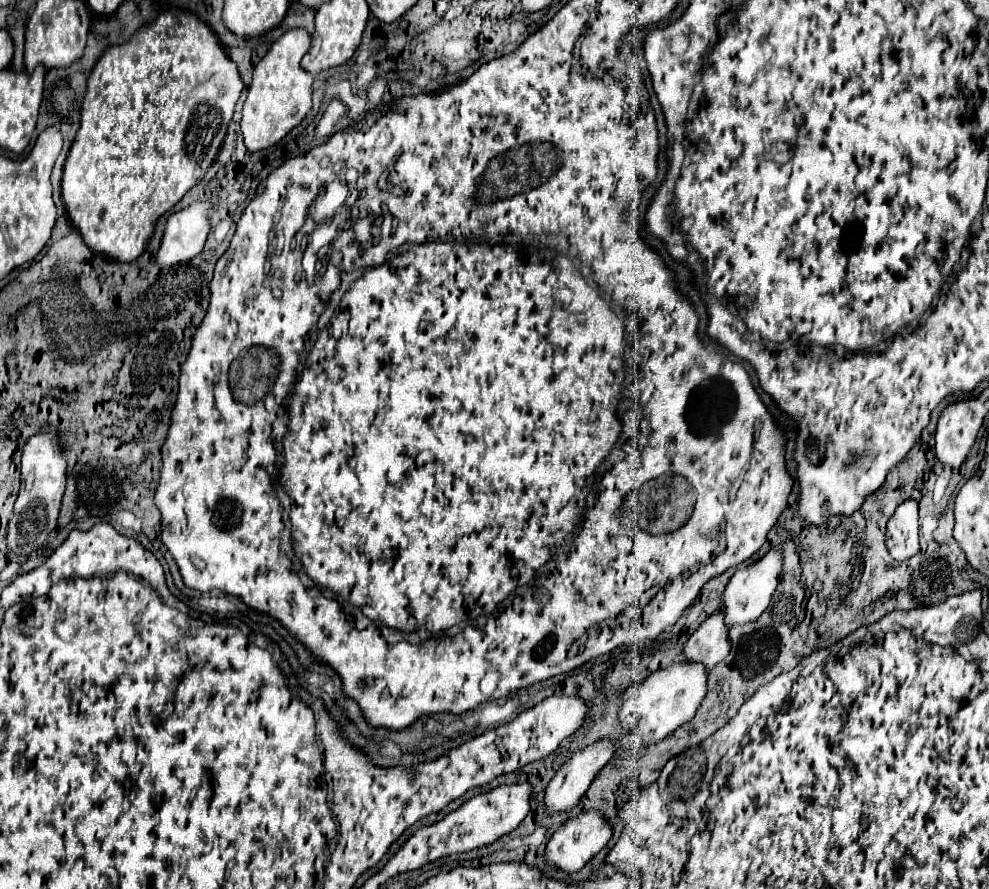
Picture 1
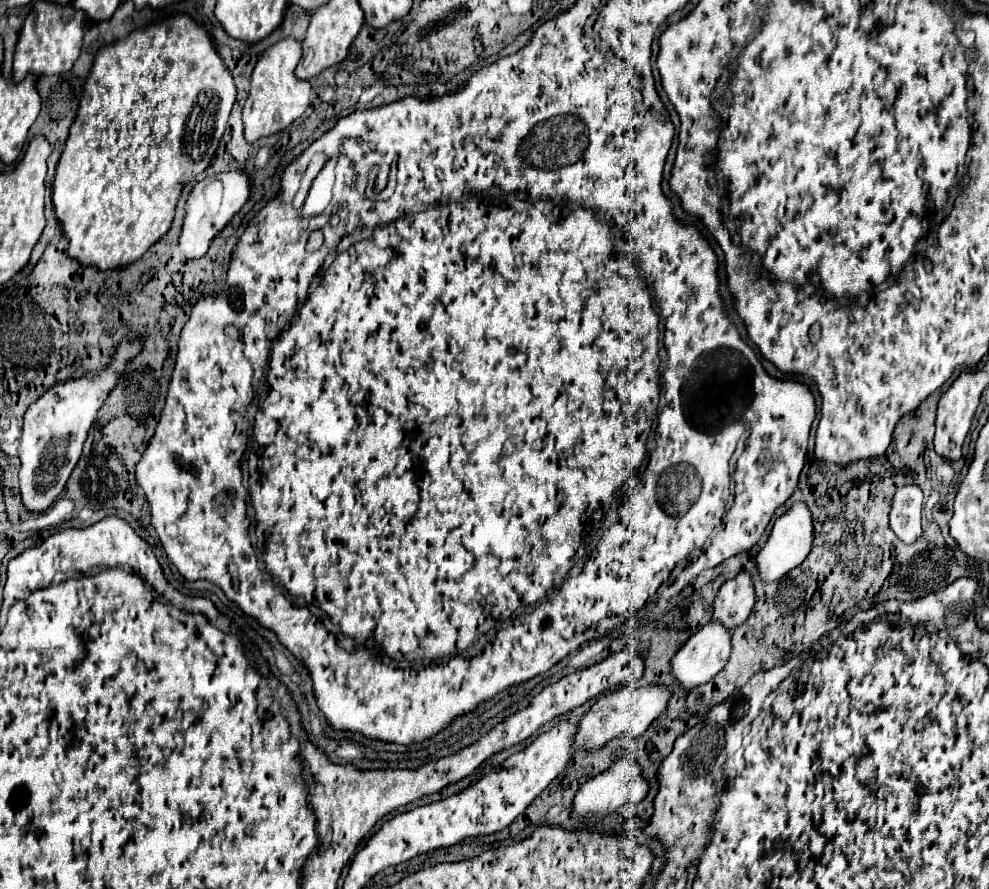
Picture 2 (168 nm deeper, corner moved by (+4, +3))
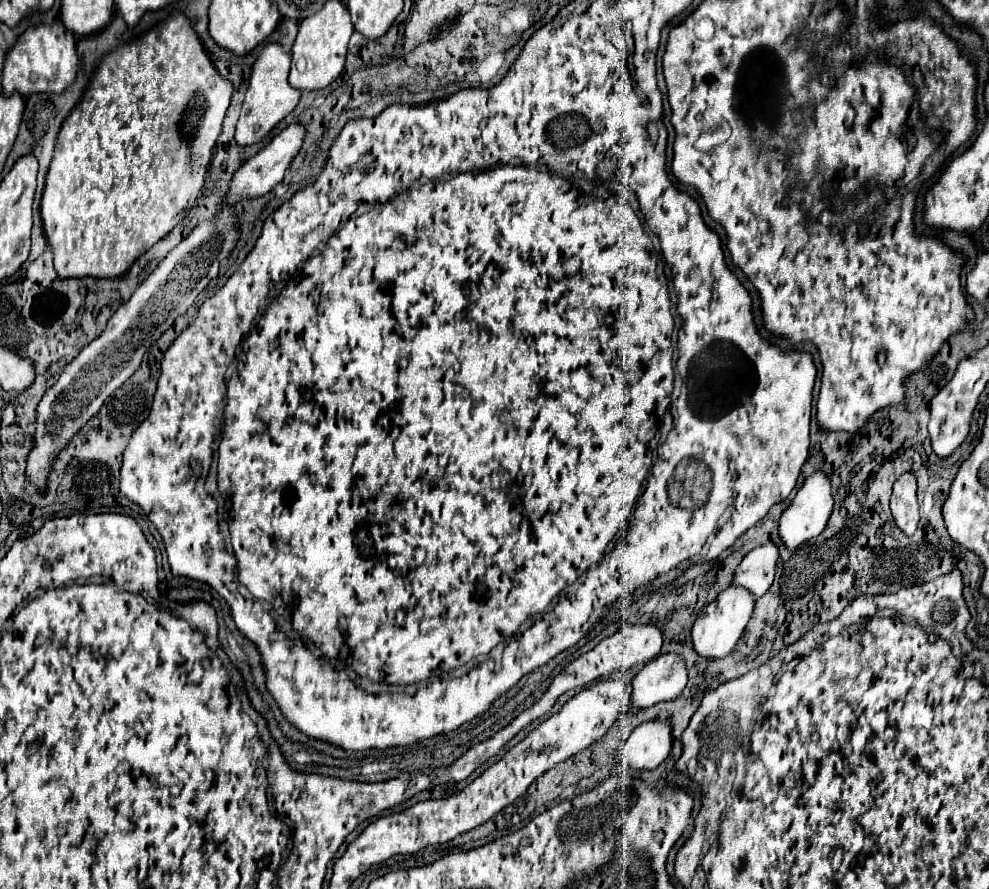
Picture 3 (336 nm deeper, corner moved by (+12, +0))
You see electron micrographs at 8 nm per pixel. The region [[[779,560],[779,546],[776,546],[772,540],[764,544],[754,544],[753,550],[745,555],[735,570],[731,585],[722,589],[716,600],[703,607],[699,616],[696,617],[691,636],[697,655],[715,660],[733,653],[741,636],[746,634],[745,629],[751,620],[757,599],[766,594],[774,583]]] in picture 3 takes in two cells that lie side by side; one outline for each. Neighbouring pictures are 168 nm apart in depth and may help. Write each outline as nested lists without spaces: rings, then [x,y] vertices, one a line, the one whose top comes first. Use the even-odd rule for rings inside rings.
[[[768,540],[764,544],[754,544],[753,550],[745,555],[735,570],[731,585],[741,585],[748,588],[756,599],[762,597],[774,583],[779,560],[779,546],[776,546],[772,540]]]
[[[729,585],[722,589],[716,600],[703,607],[693,624],[691,636],[697,655],[715,660],[732,654],[741,636],[746,634],[756,602],[754,594],[741,585]]]

